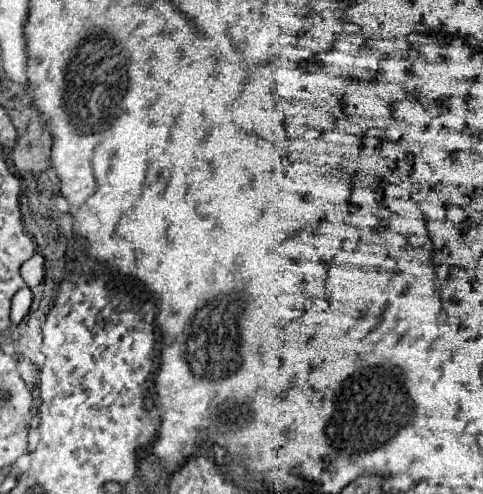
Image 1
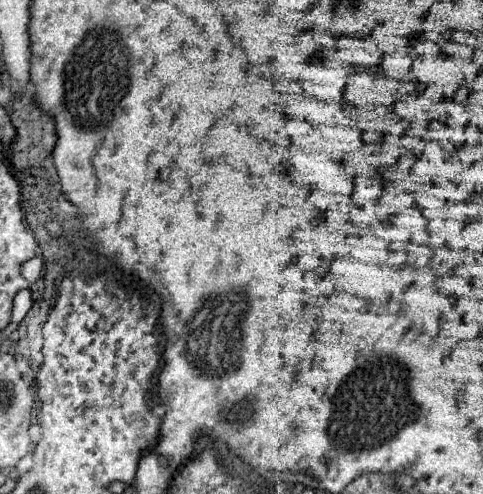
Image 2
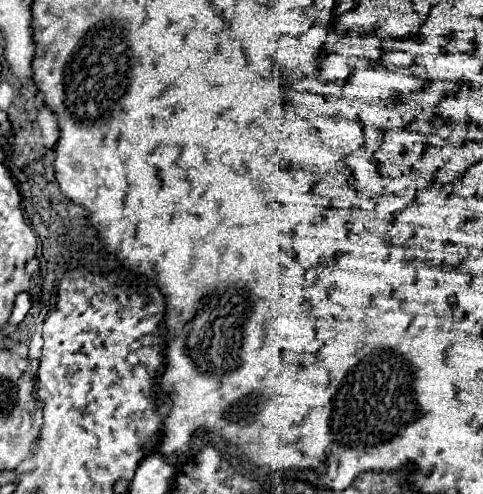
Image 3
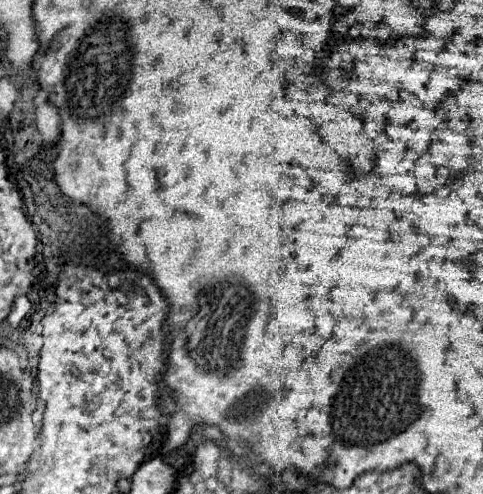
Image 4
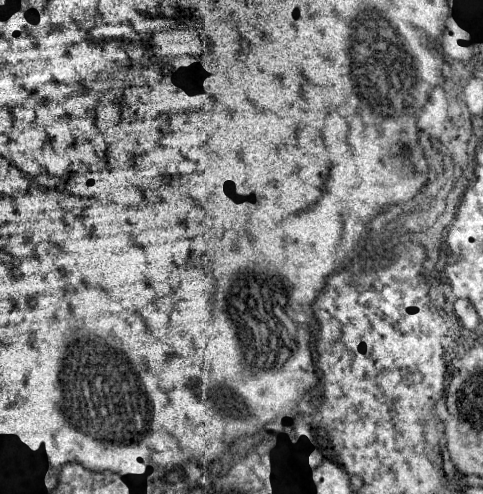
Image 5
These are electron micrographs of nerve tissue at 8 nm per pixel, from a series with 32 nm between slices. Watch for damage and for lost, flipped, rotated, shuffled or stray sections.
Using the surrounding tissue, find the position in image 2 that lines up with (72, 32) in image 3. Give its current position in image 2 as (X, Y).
(72, 32)

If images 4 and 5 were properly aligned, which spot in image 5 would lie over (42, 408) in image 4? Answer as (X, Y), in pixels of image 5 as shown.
(440, 408)

